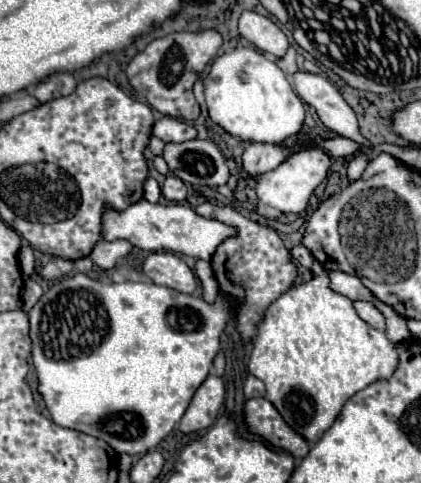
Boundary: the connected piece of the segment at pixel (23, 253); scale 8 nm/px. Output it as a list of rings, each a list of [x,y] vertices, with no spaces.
[[[23,244],[21,250],[19,250],[19,264],[21,264],[21,272],[23,276],[31,276],[33,274],[33,268],[35,268],[35,256],[33,256],[33,250],[29,244]]]

